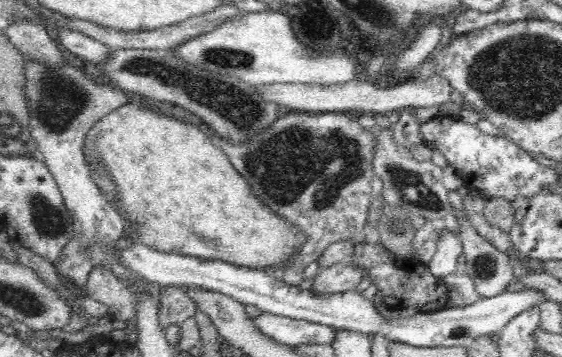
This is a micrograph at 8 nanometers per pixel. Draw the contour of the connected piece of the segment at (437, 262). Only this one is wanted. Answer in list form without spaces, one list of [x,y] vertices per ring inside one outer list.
[[[446,227],[434,231],[436,240],[436,253],[432,261],[425,267],[436,279],[448,277],[457,268],[458,255],[462,255],[464,244],[460,240],[460,231],[450,231]]]

